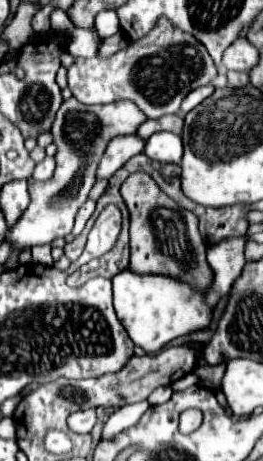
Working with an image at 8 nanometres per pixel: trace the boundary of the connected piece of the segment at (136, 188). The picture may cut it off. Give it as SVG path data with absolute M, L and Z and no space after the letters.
M134 172L122 184L122 198L130 210L130 270L134 274L164 274L174 280L186 282L192 290L208 290L214 272L206 262L206 244L198 232L198 218L190 212L180 208L168 194L160 190L160 186L150 178L150 174Z

